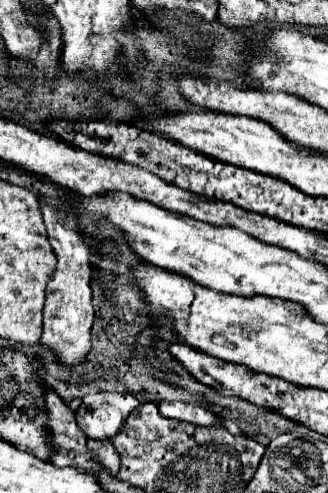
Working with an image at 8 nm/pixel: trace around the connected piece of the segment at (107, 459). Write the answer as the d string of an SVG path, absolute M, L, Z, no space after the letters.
M87 439L87 445L89 445L89 449L95 451L95 455L101 461L101 465L105 465L109 469L109 473L115 477L117 471L119 471L119 467L121 467L121 459L119 459L119 453L115 451L113 443L109 439L103 439L103 441Z

